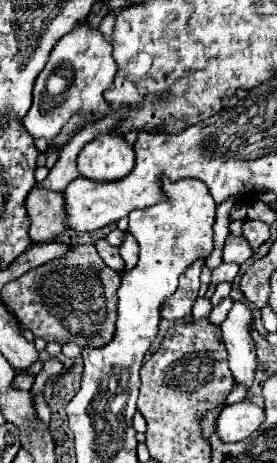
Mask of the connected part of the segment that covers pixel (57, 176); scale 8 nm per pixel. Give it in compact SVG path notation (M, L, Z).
M101 119L101 123L97 123L97 127L93 127L93 131L81 131L81 135L77 135L77 139L73 139L73 143L69 143L69 147L65 147L65 151L59 151L59 161L55 163L55 167L49 171L49 177L41 183L37 183L37 187L47 187L53 189L57 193L63 193L65 187L77 179L77 155L79 151L95 139L97 133L105 133L105 127L109 127L109 119Z

